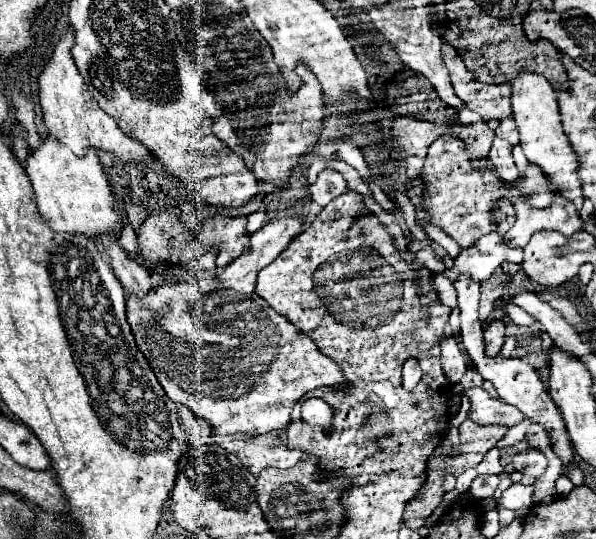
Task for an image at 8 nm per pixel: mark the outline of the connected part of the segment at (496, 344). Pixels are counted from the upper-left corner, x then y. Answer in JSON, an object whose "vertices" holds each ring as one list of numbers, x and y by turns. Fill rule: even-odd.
{"vertices":[[495,320,485,330,485,354,497,356,503,342,505,342,505,324,503,320]]}

